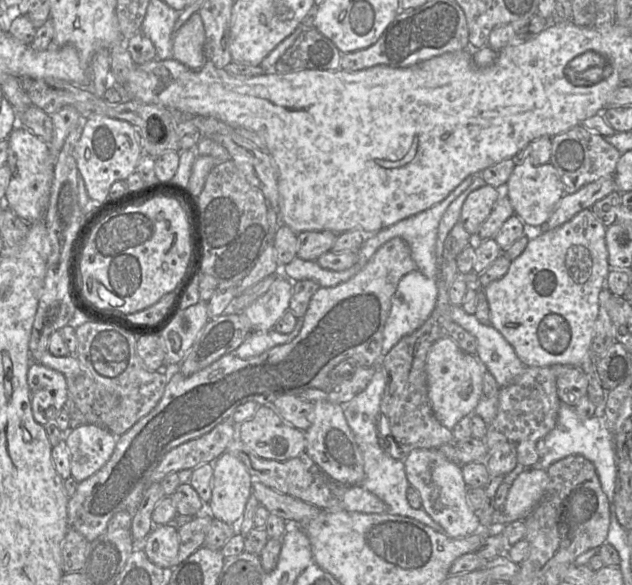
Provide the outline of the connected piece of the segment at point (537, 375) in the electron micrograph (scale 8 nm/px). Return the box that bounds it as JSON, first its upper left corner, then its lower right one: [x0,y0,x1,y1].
[482,366,561,467]

